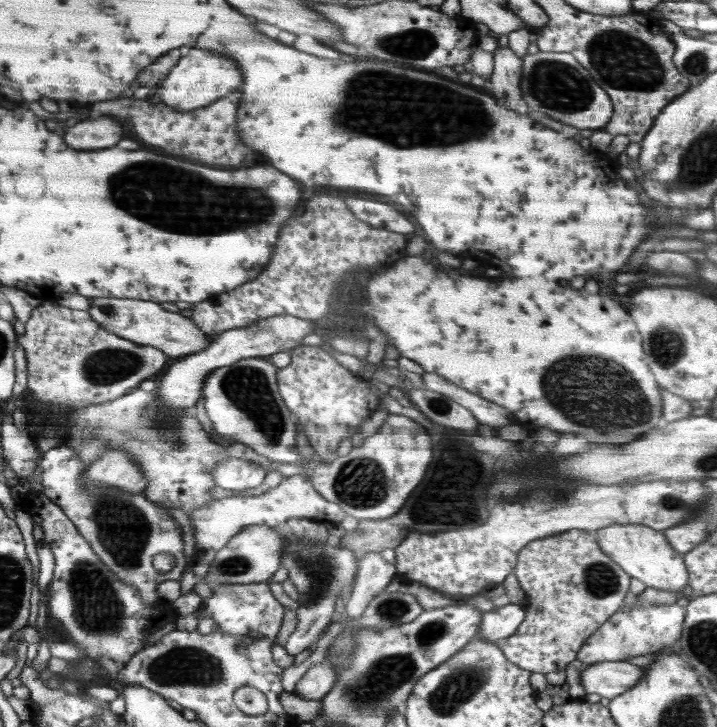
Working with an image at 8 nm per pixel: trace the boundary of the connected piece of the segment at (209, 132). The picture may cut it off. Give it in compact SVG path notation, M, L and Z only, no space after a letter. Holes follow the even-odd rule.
M236 91L226 97L212 102L204 110L192 112L174 112L166 104L150 104L148 100L134 100L134 98L120 98L110 102L98 102L92 106L92 112L100 116L114 116L124 122L124 126L132 126L134 132L148 144L160 146L170 154L186 156L192 160L200 160L208 166L236 166L236 168L252 168L260 164L270 164L264 155L256 150L246 148L236 132L238 120L238 106L240 106L242 91ZM250 156L250 164L248 164Z

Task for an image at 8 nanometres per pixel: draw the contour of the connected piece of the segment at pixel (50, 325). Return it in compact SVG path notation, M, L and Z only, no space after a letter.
M46 298L32 310L30 318L25 323L25 332L20 334L19 341L27 360L26 393L34 401L43 401L42 404L59 404L62 408L66 406L82 409L115 401L116 398L130 393L142 380L150 379L156 372L162 372L162 366L167 366L170 362L163 350L112 334L92 319L90 312L70 309Z

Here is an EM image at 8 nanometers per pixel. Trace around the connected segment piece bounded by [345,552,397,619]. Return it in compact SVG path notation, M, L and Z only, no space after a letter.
M370 552L359 559L358 576L345 604L352 619L360 618L370 601L385 589L397 574L395 565L387 562L378 552Z

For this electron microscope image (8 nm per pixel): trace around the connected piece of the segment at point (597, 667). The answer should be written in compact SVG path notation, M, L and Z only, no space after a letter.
M628 661L596 662L580 674L586 694L599 694L604 698L616 698L639 685L646 670Z

